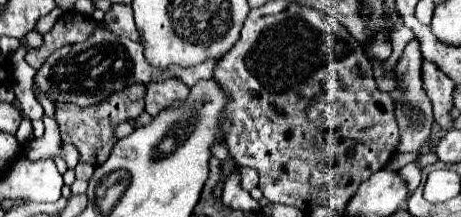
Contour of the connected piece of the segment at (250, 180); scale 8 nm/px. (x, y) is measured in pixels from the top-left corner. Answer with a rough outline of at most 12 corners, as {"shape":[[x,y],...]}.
{"shape":[[242,168],[242,188],[250,192],[258,186],[258,172]]}

